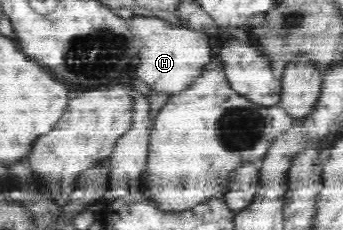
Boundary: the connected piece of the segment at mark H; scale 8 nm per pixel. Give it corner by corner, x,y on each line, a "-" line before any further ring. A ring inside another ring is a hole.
135,16
131,20
133,30
141,36
141,54
137,78
145,82
151,91
169,96
183,92
195,82
205,70
204,66
213,60
209,36
195,32
185,26
169,24
157,16

